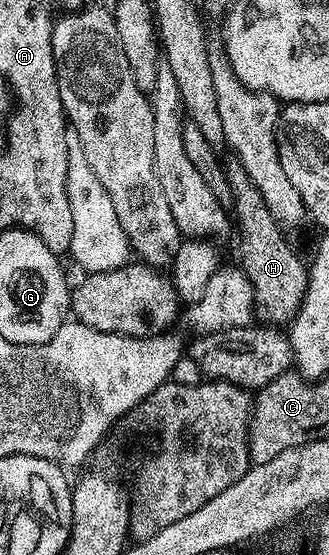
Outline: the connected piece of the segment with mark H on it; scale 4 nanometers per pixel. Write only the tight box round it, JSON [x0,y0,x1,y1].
[225,158,308,326]

